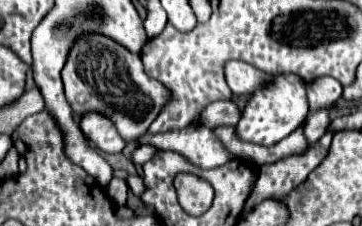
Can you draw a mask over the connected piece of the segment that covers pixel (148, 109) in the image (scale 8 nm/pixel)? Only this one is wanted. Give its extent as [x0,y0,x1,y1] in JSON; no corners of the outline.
[61,35,169,157]

